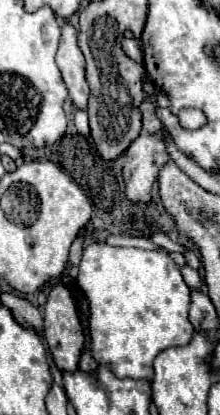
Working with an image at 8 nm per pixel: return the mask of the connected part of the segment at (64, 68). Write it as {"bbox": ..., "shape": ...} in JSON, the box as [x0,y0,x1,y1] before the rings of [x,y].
{"bbox":[57,24,89,110],"shape":[[[71,24],[61,28],[61,44],[57,50],[57,66],[77,110],[87,110],[89,86],[85,80],[85,58],[77,46],[77,32]]]}

